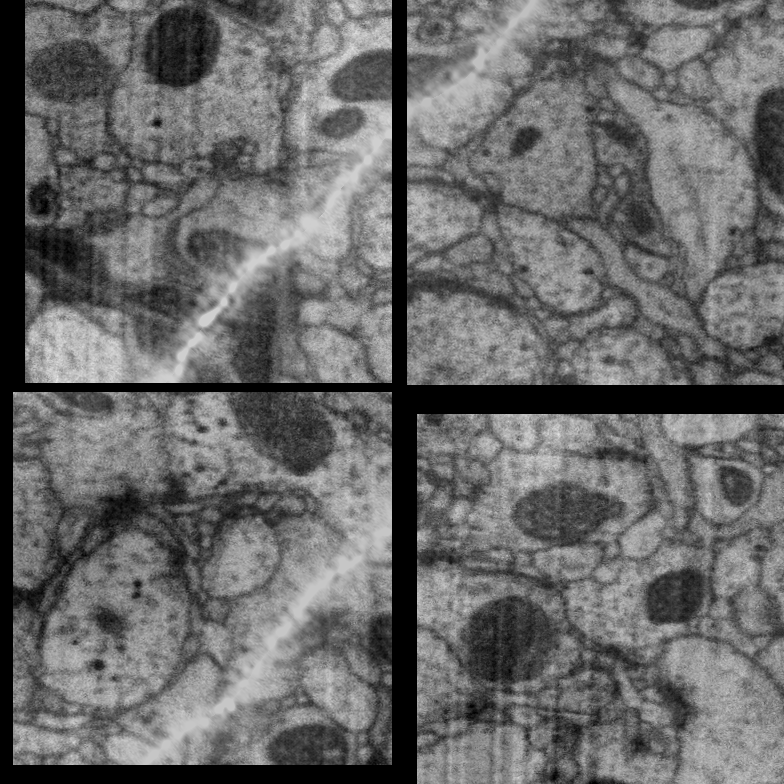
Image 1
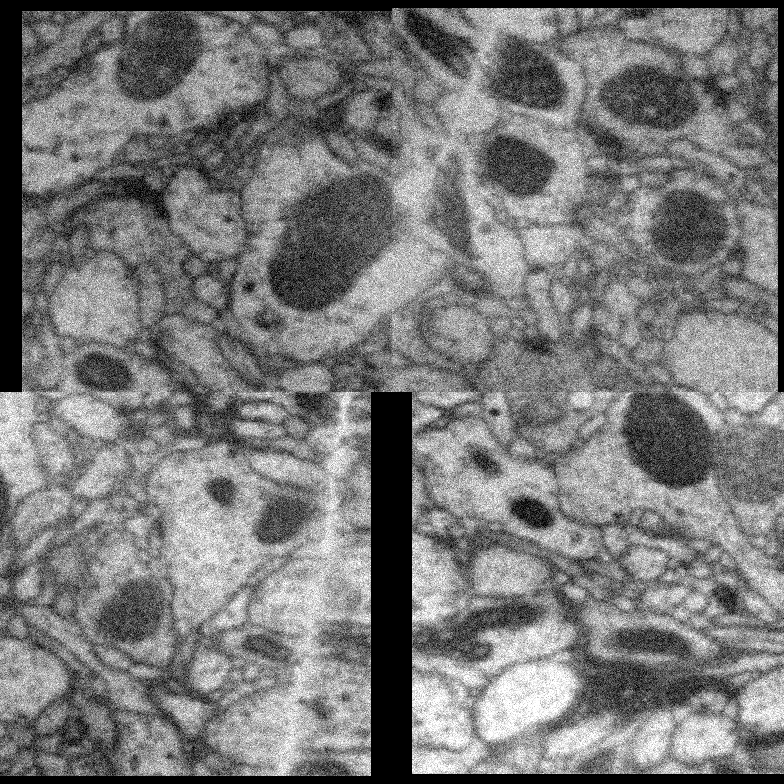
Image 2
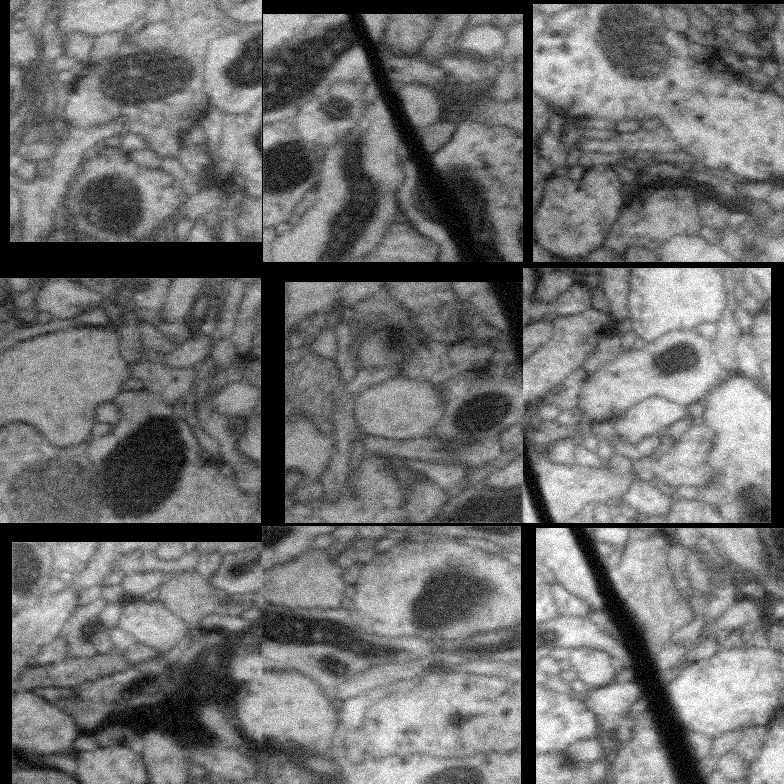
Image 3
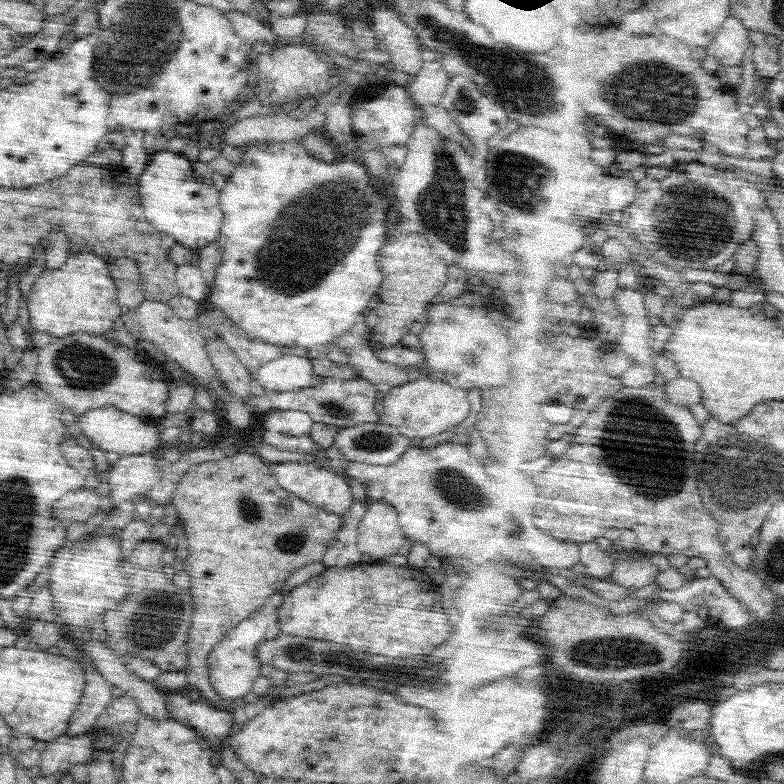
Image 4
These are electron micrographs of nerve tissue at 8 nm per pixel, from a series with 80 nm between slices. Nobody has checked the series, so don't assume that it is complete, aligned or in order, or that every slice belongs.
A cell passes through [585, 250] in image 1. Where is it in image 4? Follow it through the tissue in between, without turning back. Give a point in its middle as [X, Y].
[233, 667]

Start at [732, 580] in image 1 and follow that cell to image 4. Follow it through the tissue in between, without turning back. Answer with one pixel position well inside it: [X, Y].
[438, 117]

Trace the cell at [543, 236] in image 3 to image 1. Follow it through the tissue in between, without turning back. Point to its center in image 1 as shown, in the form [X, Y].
[244, 552]

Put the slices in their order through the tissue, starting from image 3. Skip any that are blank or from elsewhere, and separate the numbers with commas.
3, 2, 4, 1

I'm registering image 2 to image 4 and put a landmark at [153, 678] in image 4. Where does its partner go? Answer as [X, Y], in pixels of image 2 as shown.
[130, 671]

